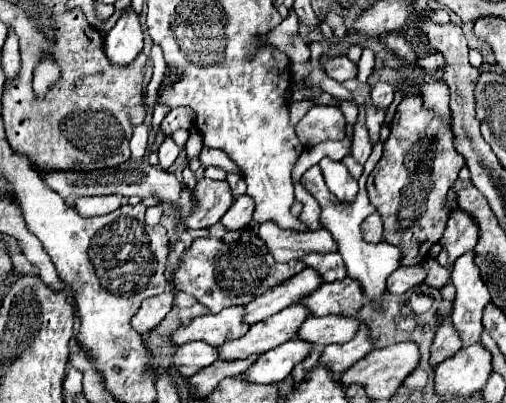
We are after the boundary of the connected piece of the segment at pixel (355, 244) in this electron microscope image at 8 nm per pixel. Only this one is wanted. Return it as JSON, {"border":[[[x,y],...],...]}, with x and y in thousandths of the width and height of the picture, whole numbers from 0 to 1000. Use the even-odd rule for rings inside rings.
{"border":[[[806,194],[789,199],[779,231],[779,248],[767,270],[767,283],[753,315],[751,347],[737,365],[731,390],[719,407],[717,432],[708,444],[708,491],[700,496],[700,506],[668,501],[668,496],[660,491],[660,481],[648,476],[648,467],[644,467],[644,457],[640,457],[640,437],[636,437],[636,427],[632,427],[628,412],[609,417],[609,422],[601,427],[601,437],[597,437],[597,447],[593,447],[597,462],[632,501],[636,531],[640,531],[632,546],[636,546],[640,566],[644,566],[644,571],[660,586],[660,596],[668,600],[668,625],[672,625],[676,640],[680,640],[688,685],[711,700],[711,710],[715,710],[715,720],[719,720],[719,730],[723,730],[723,749],[747,749],[747,744],[751,744],[751,730],[759,725],[759,710],[763,710],[763,690],[767,690],[779,670],[787,670],[787,665],[791,665],[791,650],[794,650],[794,620],[787,620],[787,610],[767,605],[767,600],[749,600],[745,605],[727,605],[727,600],[719,600],[719,596],[715,596],[715,581],[711,581],[711,556],[715,556],[715,546],[727,536],[727,526],[743,526],[743,516],[731,506],[727,481],[723,481],[725,442],[747,397],[755,390],[759,350],[765,347],[771,333],[771,313],[767,310],[773,308],[779,283],[785,275],[785,263],[794,251],[798,223],[804,218],[816,221],[818,201]],[[644,531],[652,531],[652,536],[644,536]]]}

